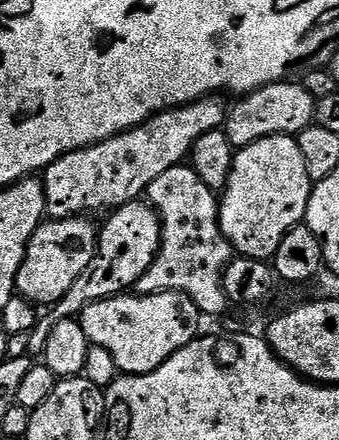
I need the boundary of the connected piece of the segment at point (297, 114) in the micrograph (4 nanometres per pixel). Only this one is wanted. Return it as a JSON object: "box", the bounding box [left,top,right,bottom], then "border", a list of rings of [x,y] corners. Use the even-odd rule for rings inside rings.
{"box":[224,79,317,149],"border":[[[284,79],[277,84],[265,84],[255,92],[245,93],[235,108],[229,109],[224,131],[235,149],[246,148],[252,142],[269,136],[296,136],[315,121],[317,99],[301,83]]]}

